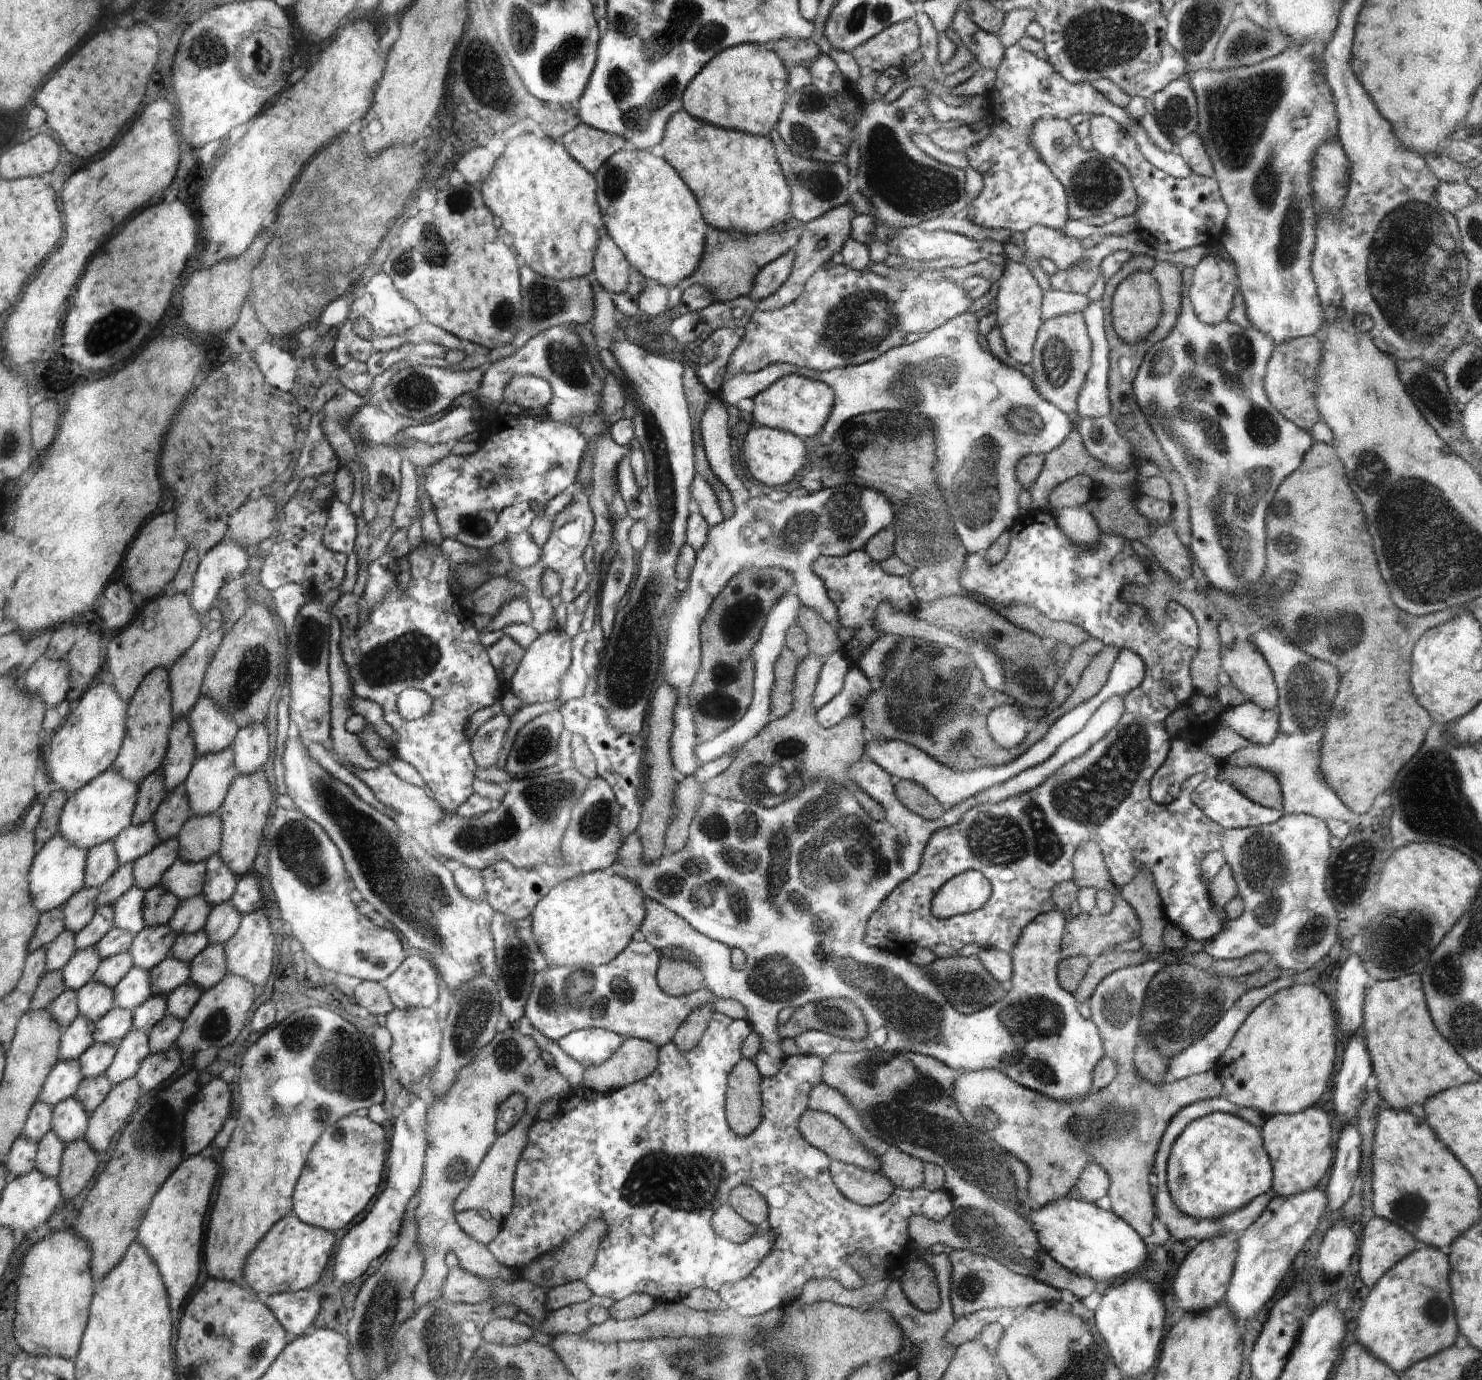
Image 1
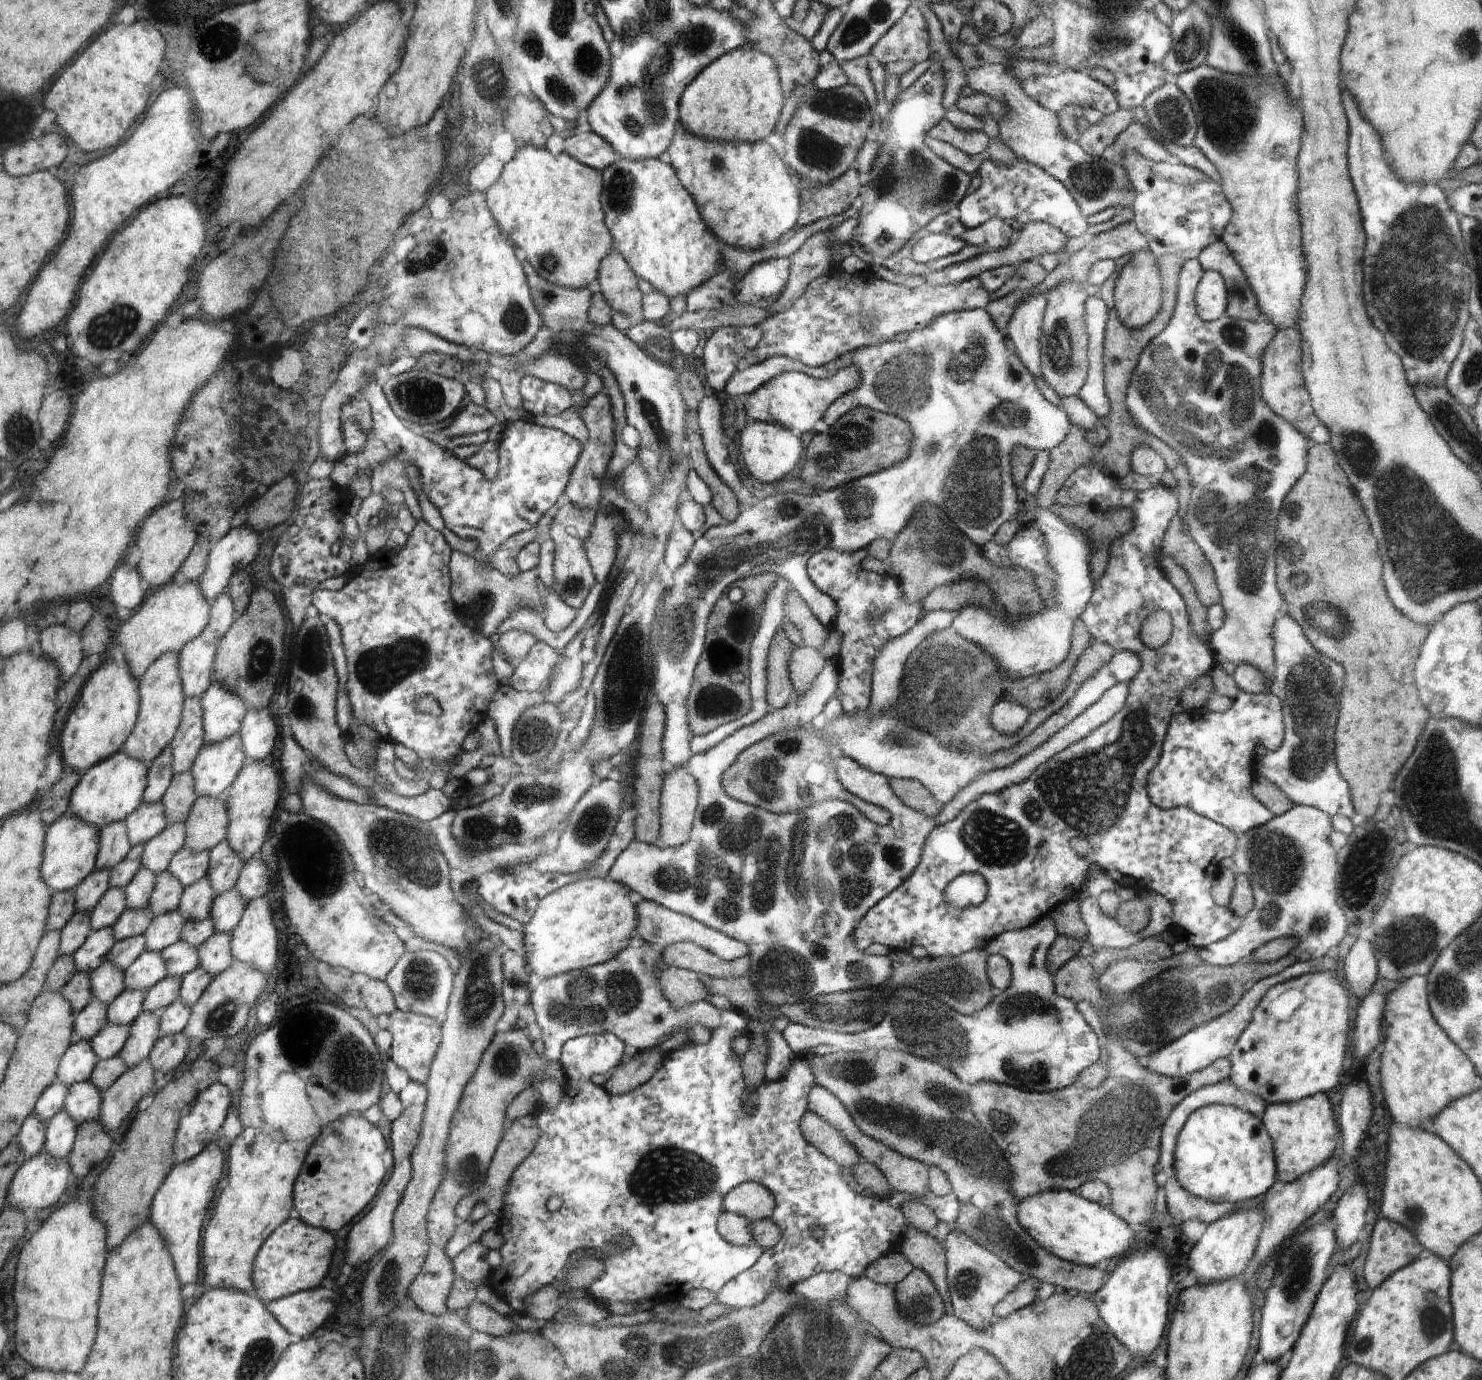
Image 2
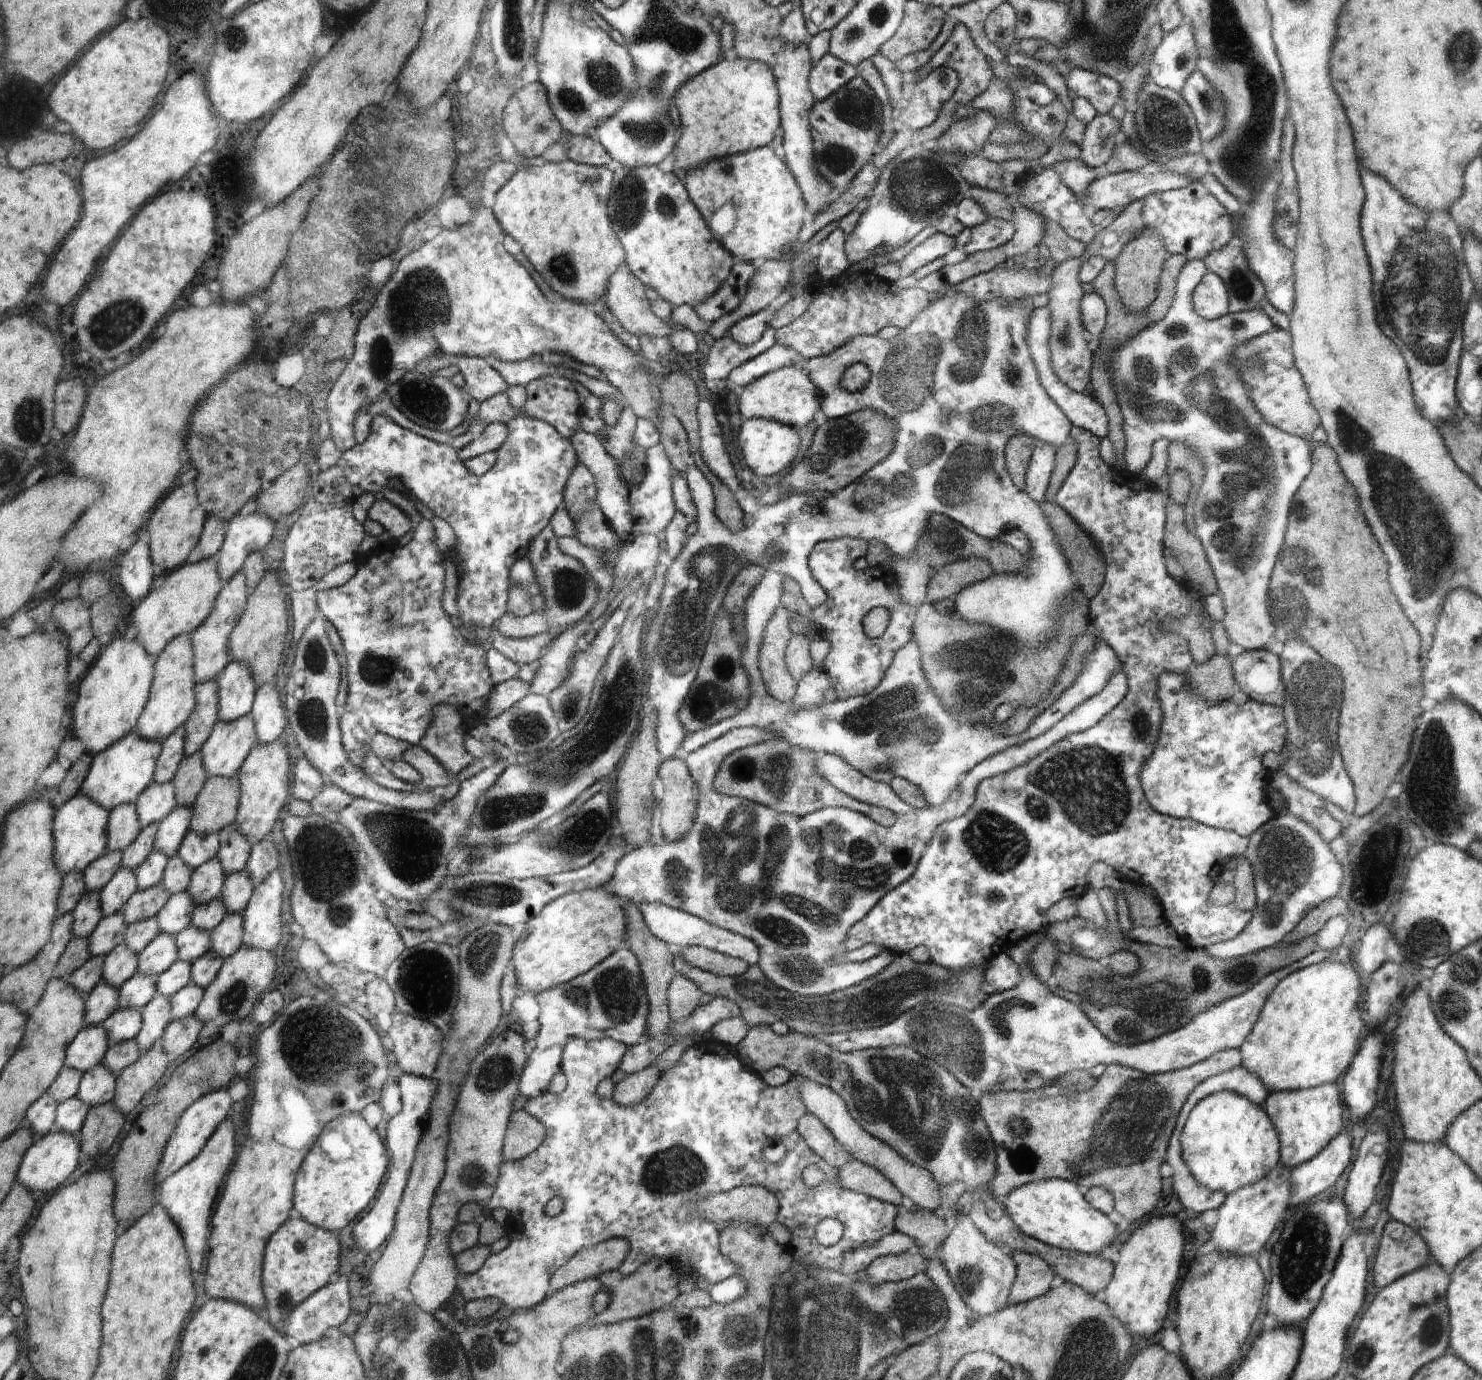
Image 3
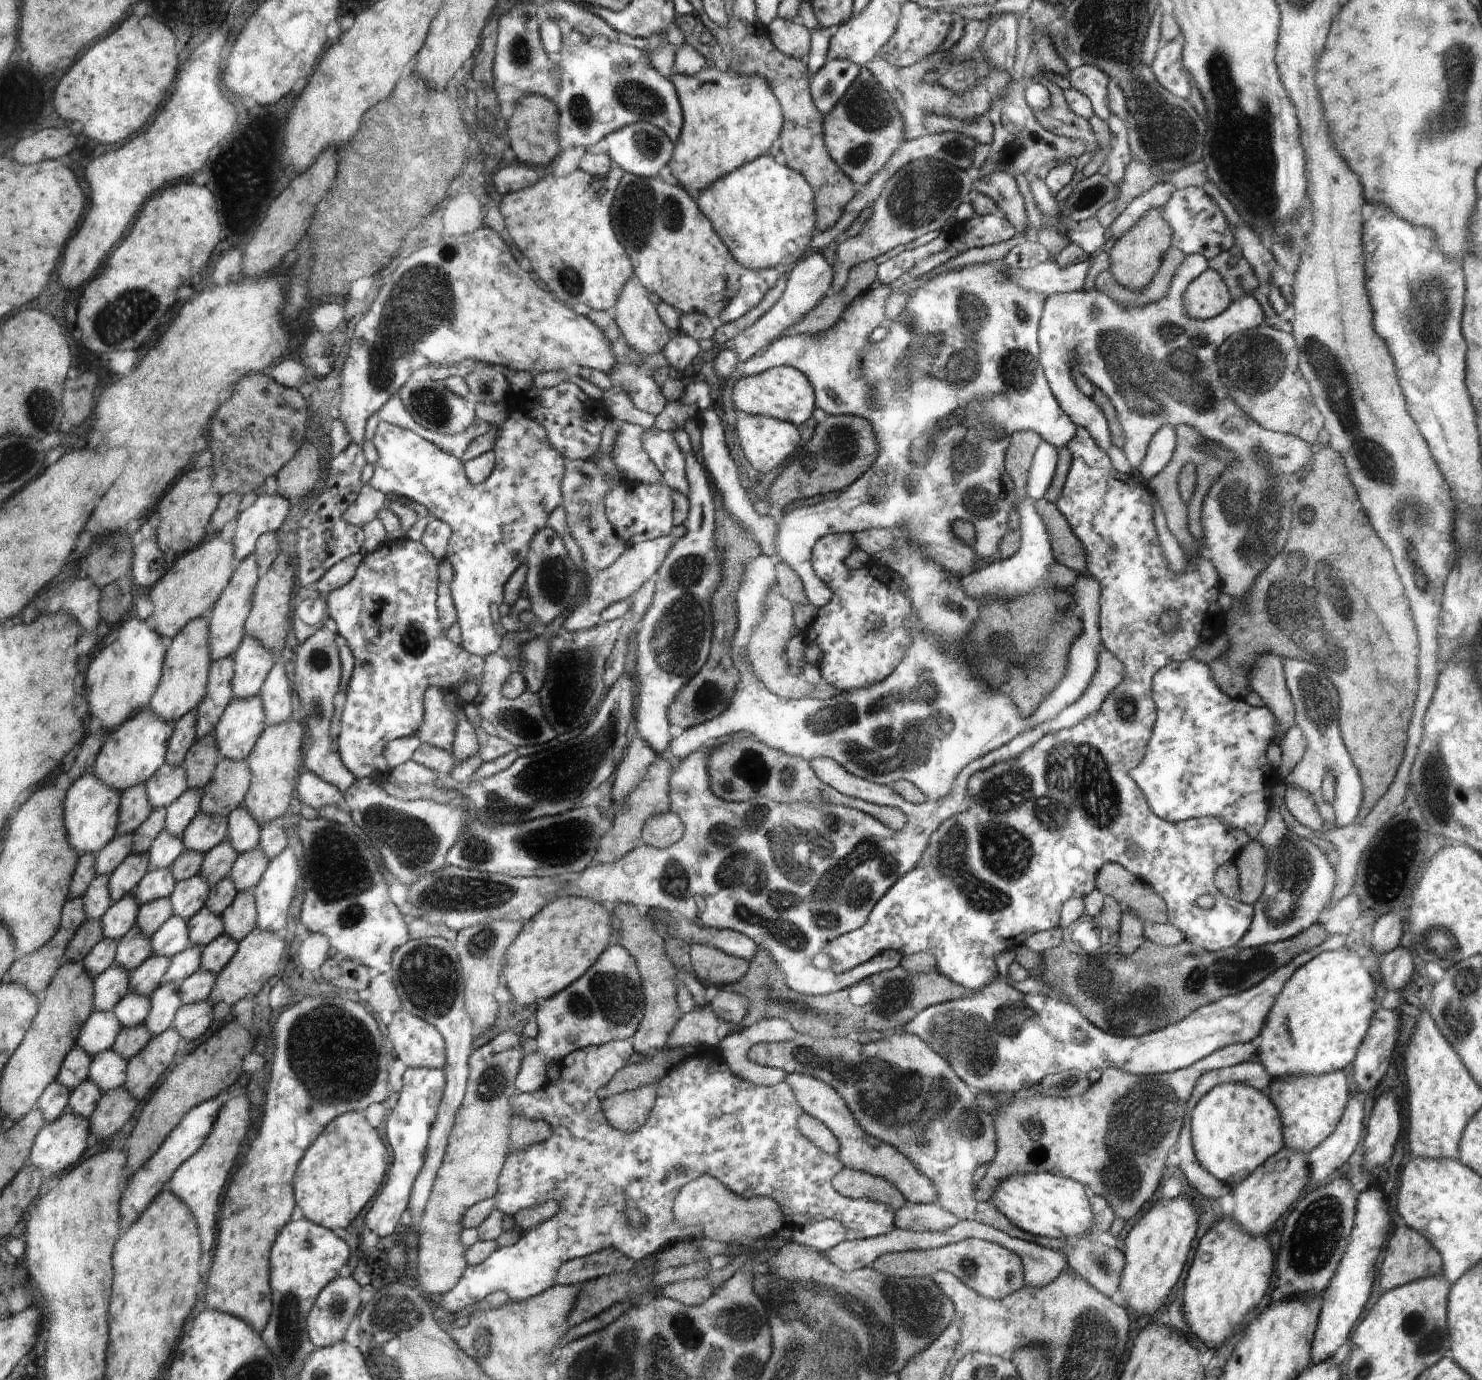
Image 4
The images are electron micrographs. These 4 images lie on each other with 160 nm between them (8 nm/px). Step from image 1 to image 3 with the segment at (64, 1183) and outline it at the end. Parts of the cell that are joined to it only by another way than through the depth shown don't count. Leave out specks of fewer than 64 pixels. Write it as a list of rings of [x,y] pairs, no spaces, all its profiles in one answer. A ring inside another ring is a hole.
[[[113,1102],[90,1107],[80,1133],[82,1150],[87,1158],[104,1155],[114,1144],[122,1126],[124,1114],[113,1106]]]

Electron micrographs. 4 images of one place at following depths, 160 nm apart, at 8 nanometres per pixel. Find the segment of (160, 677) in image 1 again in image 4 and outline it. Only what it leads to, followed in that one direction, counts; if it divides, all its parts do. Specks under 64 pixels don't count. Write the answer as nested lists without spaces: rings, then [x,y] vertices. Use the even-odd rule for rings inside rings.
[[[207,616],[190,621],[176,637],[167,650],[164,674],[157,692],[149,702],[148,711],[159,719],[178,720],[203,701],[206,696],[211,665],[210,626]]]

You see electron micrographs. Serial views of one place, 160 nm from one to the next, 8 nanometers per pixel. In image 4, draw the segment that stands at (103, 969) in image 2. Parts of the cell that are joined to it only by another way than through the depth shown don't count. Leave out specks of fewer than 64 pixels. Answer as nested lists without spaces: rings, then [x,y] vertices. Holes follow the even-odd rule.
[[[135,924],[119,940],[115,964],[132,972],[152,954],[151,939],[143,935]]]

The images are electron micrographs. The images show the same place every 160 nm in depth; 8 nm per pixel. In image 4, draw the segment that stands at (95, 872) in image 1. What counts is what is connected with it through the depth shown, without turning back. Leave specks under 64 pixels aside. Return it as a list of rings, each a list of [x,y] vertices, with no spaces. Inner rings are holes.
[[[145,783],[121,791],[117,834],[134,833],[154,809],[147,797]]]

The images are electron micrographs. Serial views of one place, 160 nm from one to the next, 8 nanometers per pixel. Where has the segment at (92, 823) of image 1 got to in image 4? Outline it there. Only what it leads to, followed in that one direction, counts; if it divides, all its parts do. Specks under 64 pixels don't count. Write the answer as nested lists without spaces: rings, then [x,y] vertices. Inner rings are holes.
[[[148,710],[138,713],[109,732],[96,757],[92,773],[119,791],[145,783],[166,762],[169,742],[175,728],[176,720],[159,719]]]

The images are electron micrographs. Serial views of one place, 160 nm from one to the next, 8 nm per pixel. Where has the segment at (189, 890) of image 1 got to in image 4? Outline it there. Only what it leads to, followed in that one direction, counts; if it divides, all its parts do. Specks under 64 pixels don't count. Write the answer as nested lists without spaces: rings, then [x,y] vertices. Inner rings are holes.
[[[199,812],[181,834],[186,849],[206,854],[228,836],[228,818]]]

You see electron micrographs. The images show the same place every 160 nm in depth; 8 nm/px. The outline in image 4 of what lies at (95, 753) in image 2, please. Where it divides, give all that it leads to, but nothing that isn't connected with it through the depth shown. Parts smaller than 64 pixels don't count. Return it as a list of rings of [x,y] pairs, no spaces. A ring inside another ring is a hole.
[[[132,616],[121,624],[116,640],[112,638],[110,642],[112,644],[106,645],[86,670],[86,678],[90,678],[90,690],[86,690],[90,710],[102,718],[102,728],[109,732],[148,710],[164,674],[167,650],[173,640],[160,634],[150,619]]]

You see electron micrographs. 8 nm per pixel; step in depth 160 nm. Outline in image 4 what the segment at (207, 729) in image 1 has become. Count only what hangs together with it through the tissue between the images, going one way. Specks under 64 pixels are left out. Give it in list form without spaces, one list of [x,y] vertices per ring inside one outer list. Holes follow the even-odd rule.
[[[246,637],[233,654],[233,699],[252,697],[261,691],[267,674],[274,666],[274,654],[256,637]]]

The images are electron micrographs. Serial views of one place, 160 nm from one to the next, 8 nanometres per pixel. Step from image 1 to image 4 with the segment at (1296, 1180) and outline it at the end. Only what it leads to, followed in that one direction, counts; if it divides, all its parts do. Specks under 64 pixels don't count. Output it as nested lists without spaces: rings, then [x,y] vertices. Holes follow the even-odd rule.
[[[1343,1070],[1318,1076],[1281,1076],[1271,1079],[1268,1098],[1280,1113],[1284,1144],[1292,1150],[1308,1154],[1326,1140],[1342,1118],[1350,1088]]]

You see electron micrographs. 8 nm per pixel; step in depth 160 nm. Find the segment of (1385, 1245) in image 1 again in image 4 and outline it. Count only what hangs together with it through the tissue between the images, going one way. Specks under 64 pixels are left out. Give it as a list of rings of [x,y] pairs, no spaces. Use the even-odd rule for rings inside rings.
[[[1397,1221],[1394,1234],[1388,1240],[1388,1248],[1382,1262],[1380,1282],[1382,1290],[1405,1285],[1434,1275],[1442,1275],[1443,1260],[1438,1250],[1431,1245],[1431,1242],[1422,1236],[1417,1230],[1411,1229],[1406,1224]]]

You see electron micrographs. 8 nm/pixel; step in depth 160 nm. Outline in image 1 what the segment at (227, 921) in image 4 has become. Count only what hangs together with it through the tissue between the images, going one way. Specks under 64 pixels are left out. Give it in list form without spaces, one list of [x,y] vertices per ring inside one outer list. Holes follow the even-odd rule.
[[[209,944],[189,963],[190,980],[204,991],[218,984],[227,975],[225,950],[221,944]]]

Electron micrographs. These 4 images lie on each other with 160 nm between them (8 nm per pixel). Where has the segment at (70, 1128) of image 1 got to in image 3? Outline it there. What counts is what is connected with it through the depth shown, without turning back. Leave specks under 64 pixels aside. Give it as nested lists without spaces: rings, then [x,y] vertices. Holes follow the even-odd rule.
[[[102,1063],[82,1074],[82,1085],[78,1096],[89,1107],[111,1103],[116,1093],[117,1078]]]

